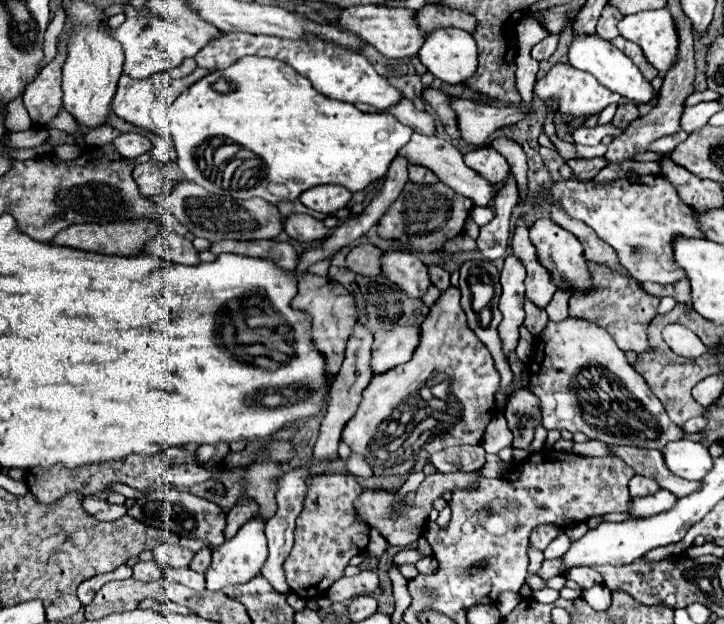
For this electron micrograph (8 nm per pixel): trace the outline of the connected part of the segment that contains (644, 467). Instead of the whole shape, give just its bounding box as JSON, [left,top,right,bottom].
[612,446,700,496]

